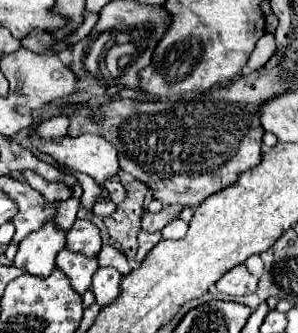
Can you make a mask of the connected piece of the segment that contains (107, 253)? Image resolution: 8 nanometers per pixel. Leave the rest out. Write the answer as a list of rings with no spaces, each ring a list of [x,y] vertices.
[[[103,246],[99,250],[97,258],[99,258],[99,266],[111,266],[111,268],[119,270],[123,276],[127,276],[131,272],[129,264],[127,264],[127,258],[115,246]]]

